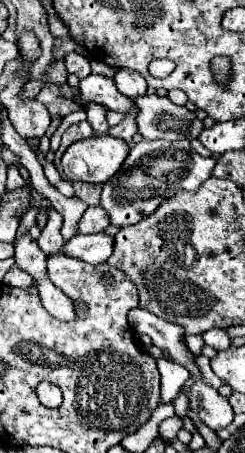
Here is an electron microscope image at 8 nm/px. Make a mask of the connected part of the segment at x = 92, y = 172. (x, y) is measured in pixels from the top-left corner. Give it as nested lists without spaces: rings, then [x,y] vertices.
[[[92,136],[74,142],[62,156],[62,168],[68,180],[104,184],[122,166],[130,146],[114,136]]]

